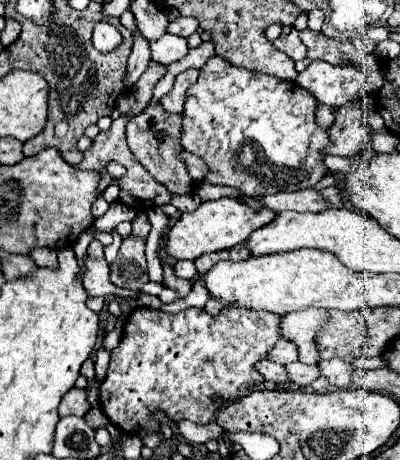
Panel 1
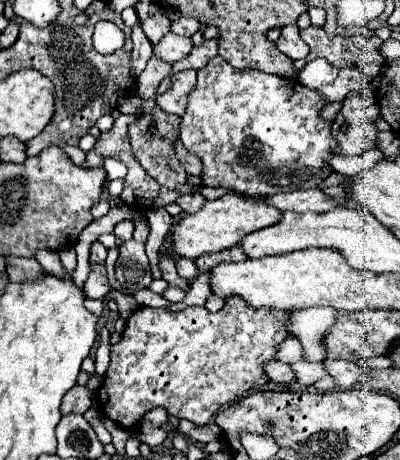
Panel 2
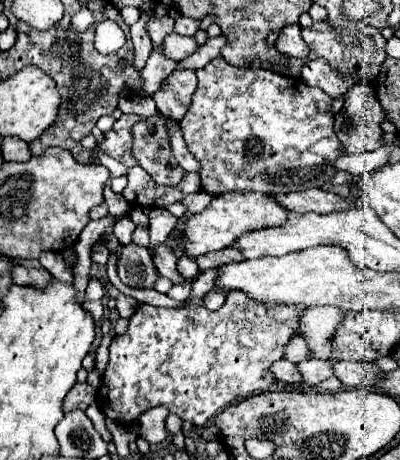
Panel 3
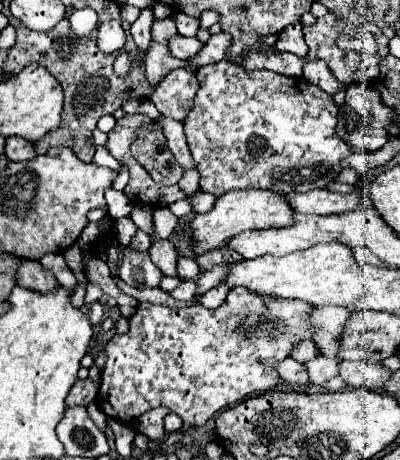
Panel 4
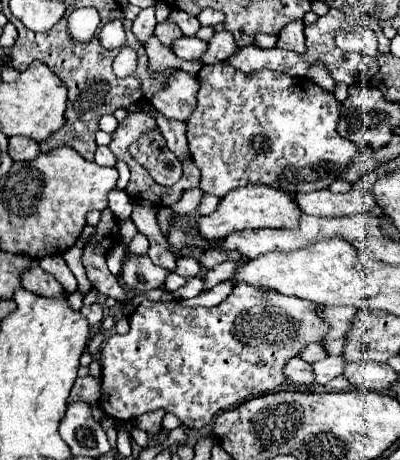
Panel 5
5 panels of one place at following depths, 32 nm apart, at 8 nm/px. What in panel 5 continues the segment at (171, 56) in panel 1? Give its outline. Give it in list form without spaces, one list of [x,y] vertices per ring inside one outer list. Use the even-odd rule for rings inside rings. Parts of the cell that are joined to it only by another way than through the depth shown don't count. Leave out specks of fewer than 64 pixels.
[[[184,36],[184,38],[176,40],[176,44],[172,44],[170,48],[182,60],[198,60],[204,54],[206,46],[208,44],[204,40],[200,40],[200,38],[196,38],[196,36],[192,36],[192,38]]]

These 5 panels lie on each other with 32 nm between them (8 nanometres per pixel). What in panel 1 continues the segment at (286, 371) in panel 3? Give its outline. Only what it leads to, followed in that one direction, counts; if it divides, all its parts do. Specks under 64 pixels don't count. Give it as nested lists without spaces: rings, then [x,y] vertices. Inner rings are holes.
[[[260,360],[260,364],[256,364],[256,370],[258,370],[260,376],[264,376],[264,380],[268,380],[268,382],[276,382],[276,384],[288,382],[288,378],[286,378],[286,368],[284,368],[282,364],[276,364],[276,362],[270,362],[270,360]]]

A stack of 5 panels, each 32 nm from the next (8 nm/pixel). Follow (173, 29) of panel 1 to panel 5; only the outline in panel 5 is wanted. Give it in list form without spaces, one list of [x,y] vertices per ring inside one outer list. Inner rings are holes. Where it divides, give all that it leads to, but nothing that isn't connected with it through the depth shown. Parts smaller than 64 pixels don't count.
[[[178,8],[172,10],[170,20],[178,24],[178,28],[180,28],[180,32],[182,32],[184,36],[196,36],[196,32],[198,32],[198,28],[200,28],[198,18],[194,18],[194,16],[190,16],[190,14],[184,14],[184,12],[178,10]]]

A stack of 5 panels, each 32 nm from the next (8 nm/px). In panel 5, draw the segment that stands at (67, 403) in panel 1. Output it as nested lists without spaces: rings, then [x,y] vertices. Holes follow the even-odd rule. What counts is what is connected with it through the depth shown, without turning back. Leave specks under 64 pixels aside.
[[[86,376],[86,378],[80,378],[74,382],[70,396],[68,396],[68,404],[72,404],[72,402],[94,404],[94,402],[98,402],[98,398],[100,398],[100,378]]]

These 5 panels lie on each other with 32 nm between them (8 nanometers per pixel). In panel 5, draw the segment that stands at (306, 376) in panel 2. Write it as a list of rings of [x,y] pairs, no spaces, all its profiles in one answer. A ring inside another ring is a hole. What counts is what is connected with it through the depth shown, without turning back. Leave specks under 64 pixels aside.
[[[328,356],[324,360],[318,360],[318,362],[312,362],[312,370],[314,370],[314,380],[318,384],[326,384],[330,382],[332,378],[340,376],[342,370],[344,370],[344,358],[340,356]]]

